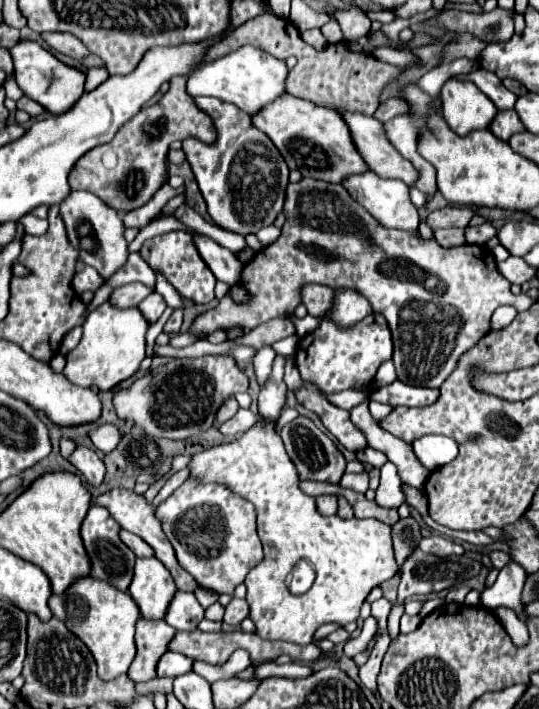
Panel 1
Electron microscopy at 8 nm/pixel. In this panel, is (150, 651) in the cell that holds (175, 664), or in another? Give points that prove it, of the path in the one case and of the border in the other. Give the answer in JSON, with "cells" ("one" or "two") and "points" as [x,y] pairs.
{"cells":"two","points":[[158,677],[156,665],[159,663],[160,657],[163,656],[165,652],[168,651]]}

